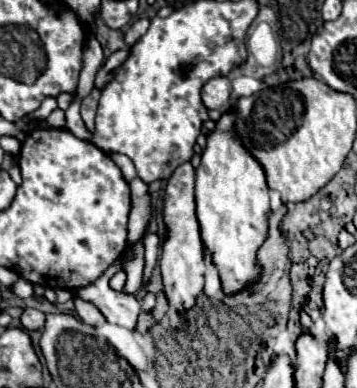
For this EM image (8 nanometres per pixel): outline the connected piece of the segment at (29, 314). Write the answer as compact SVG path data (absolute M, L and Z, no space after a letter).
M25 309L21 315L21 323L25 329L43 329L45 325L45 313L39 309Z

